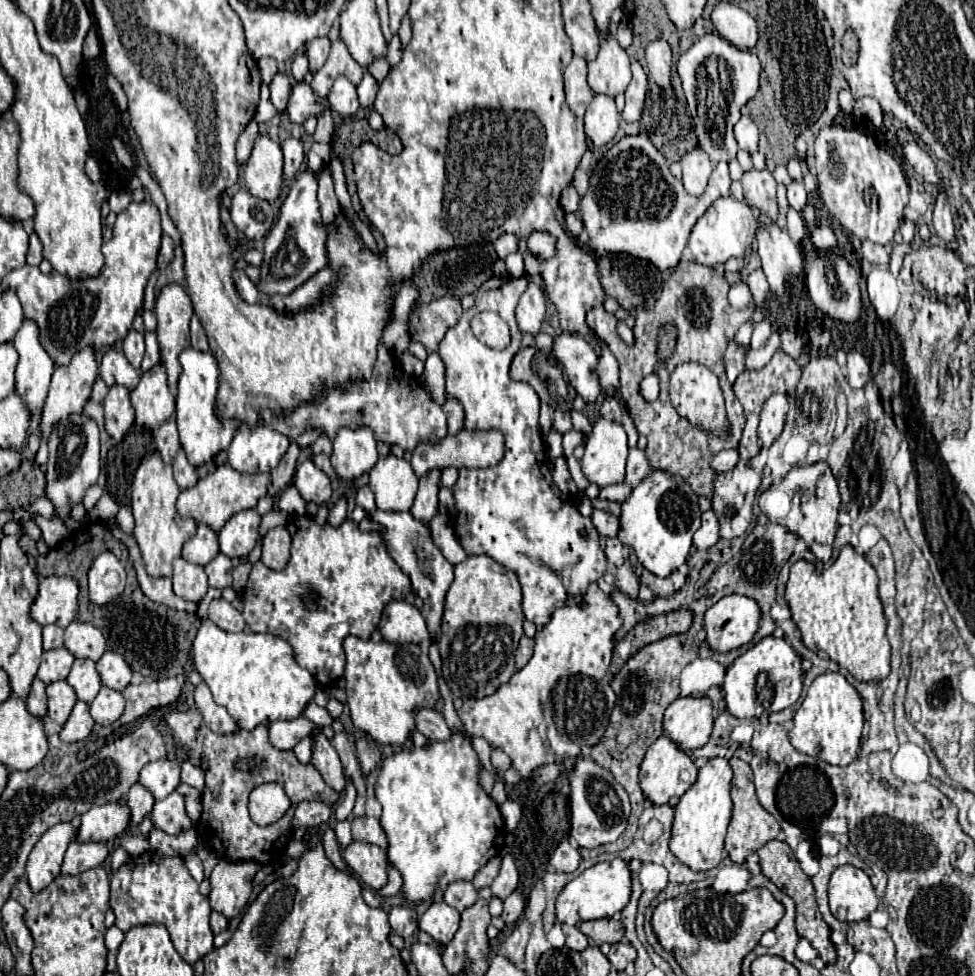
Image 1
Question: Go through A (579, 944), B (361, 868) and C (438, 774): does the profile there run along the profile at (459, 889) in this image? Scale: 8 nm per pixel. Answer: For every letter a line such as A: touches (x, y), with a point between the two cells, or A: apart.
A: apart
B: apart
C: touches (456, 881)

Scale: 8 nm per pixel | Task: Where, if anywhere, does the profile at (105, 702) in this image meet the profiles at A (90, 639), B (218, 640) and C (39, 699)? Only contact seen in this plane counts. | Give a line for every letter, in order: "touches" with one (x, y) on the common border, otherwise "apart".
A: apart
B: apart
C: apart

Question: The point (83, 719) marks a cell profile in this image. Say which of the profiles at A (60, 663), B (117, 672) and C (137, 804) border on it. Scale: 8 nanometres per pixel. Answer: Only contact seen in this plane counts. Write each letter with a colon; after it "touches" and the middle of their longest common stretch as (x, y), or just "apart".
A: apart
B: apart
C: apart

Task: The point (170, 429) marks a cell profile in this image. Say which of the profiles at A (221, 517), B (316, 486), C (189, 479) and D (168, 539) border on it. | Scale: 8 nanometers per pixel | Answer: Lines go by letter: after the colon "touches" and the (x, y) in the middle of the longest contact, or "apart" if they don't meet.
A: apart
B: apart
C: touches (175, 454)
D: touches (161, 457)

